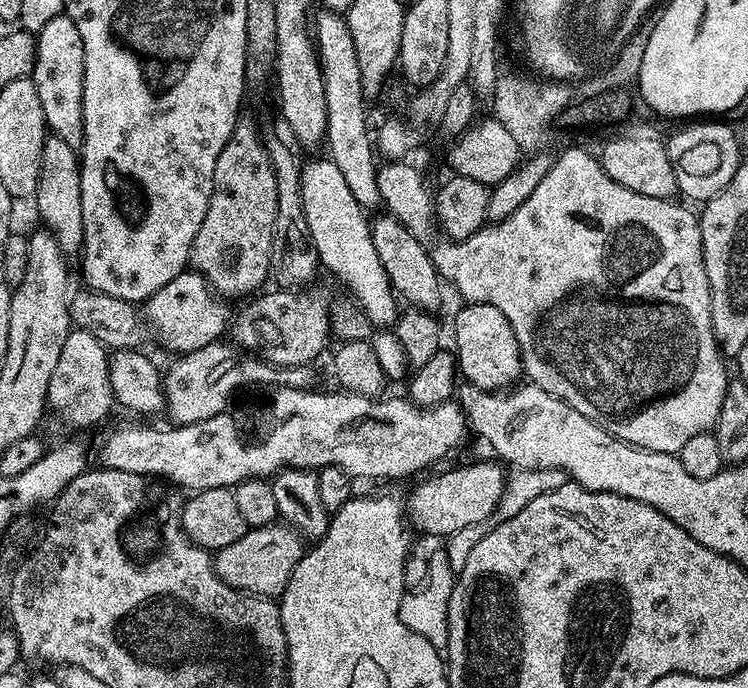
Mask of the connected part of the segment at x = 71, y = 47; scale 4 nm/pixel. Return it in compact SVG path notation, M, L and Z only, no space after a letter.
M66 15L55 16L50 18L50 22L46 22L46 26L42 26L42 30L35 33L36 37L36 65L32 71L30 79L34 82L34 86L38 90L38 98L42 102L42 114L48 123L48 131L51 135L62 138L62 142L70 142L70 146L79 149L84 143L84 123L82 122L82 86L84 85L84 51L82 50L82 34L78 34L78 26L74 26L74 22Z

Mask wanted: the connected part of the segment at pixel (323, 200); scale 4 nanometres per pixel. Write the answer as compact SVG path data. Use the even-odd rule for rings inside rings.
M327 158L305 163L300 169L300 197L317 261L323 267L325 264L352 291L357 300L353 301L373 326L380 329L387 324L395 325L398 297L386 278L386 270L382 270L382 262L378 262L372 225L369 217L364 217L366 210L354 202L354 194L350 194L350 186L346 186L346 178L342 178L338 166Z

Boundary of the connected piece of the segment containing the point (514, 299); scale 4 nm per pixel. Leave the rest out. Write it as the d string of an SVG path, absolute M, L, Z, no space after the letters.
M568 148L560 157L555 157L546 178L538 182L534 194L530 194L530 198L526 198L526 202L522 202L514 214L505 220L489 223L465 240L439 238L430 244L433 266L441 281L448 283L449 280L456 287L461 301L489 304L506 314L506 322L510 322L510 330L514 330L514 338L518 338L523 375L531 383L554 394L554 398L566 402L578 410L578 414L590 418L590 422L602 426L602 430L622 442L636 448L678 454L682 446L690 442L690 438L715 429L722 410L722 398L726 398L730 373L724 369L726 360L714 338L710 306L712 295L702 258L700 222L695 211L692 213L690 209L676 203L675 199L646 198L646 194L634 194L634 190L618 186L618 182L614 182L614 178L602 170L599 159L593 153L591 156L584 148Z

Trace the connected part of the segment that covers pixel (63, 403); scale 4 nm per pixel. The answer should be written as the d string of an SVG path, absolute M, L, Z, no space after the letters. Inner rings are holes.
M73 327L66 342L62 342L62 354L54 365L54 374L50 374L48 408L56 411L72 428L92 428L100 424L114 409L112 387L110 386L110 352L94 334Z

